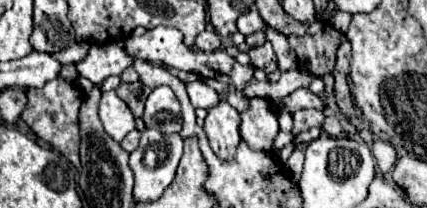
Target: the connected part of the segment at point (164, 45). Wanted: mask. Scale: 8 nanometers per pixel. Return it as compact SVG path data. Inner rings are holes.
M155 27L155 29L149 29L145 35L141 37L135 37L131 35L127 41L125 41L125 49L139 57L139 59L145 59L145 61L163 61L171 67L177 67L177 69L183 69L183 71L191 71L191 73L197 73L201 77L211 77L211 79L217 79L221 83L227 83L231 87L235 87L237 91L243 91L247 87L247 83L251 83L255 77L255 67L249 63L249 65L239 65L235 57L227 55L227 51L223 49L217 49L217 51L211 51L211 53L205 53L205 51L199 51L199 49L191 49L183 43L183 33L181 31L175 31L175 27Z

